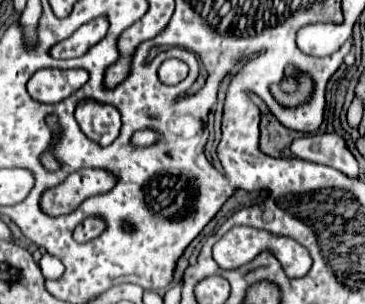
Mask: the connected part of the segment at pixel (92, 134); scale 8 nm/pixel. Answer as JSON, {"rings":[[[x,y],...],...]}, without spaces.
{"rings":[[[82,99],[76,105],[76,121],[84,135],[102,147],[110,145],[120,135],[120,113],[108,103],[98,103],[94,99]]]}

